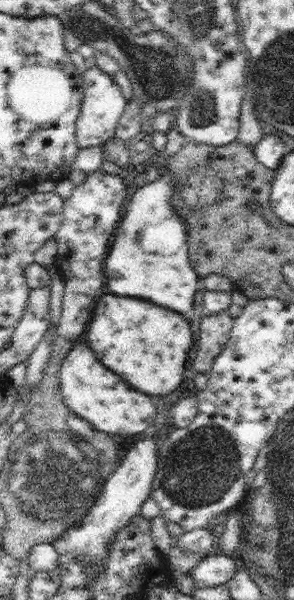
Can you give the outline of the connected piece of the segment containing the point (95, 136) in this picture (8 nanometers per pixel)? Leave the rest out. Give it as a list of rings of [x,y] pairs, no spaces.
[[[98,66],[82,69],[82,77],[84,99],[76,122],[78,149],[102,145],[110,138],[114,138],[118,120],[128,105],[128,100],[124,97],[120,84],[116,83],[110,75]]]

